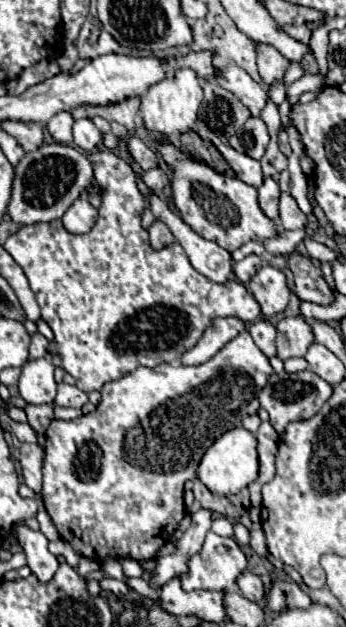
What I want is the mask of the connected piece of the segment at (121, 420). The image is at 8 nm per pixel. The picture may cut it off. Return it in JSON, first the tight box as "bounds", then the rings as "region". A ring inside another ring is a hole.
{"bounds":[41,330,273,560],"region":[[[243,330],[235,340],[231,340],[229,344],[225,344],[211,360],[199,364],[199,366],[173,366],[173,364],[159,364],[155,368],[137,368],[135,372],[113,380],[111,384],[105,384],[103,390],[103,400],[97,404],[95,412],[79,416],[75,420],[53,420],[51,426],[45,432],[45,460],[43,460],[43,490],[41,490],[41,498],[45,504],[47,514],[51,516],[55,528],[59,530],[61,538],[65,542],[69,542],[75,552],[79,556],[87,556],[93,560],[105,560],[109,556],[119,558],[119,556],[129,556],[133,560],[149,560],[149,558],[157,558],[157,550],[159,546],[163,546],[173,532],[177,530],[181,518],[185,516],[185,504],[183,504],[183,484],[191,478],[195,478],[195,470],[203,458],[203,454],[207,452],[209,444],[213,440],[217,440],[223,432],[241,426],[243,418],[249,414],[257,414],[259,412],[259,400],[257,394],[263,390],[263,386],[267,384],[267,378],[271,376],[273,368],[267,360],[267,356],[255,346],[251,334],[247,330]]]}

